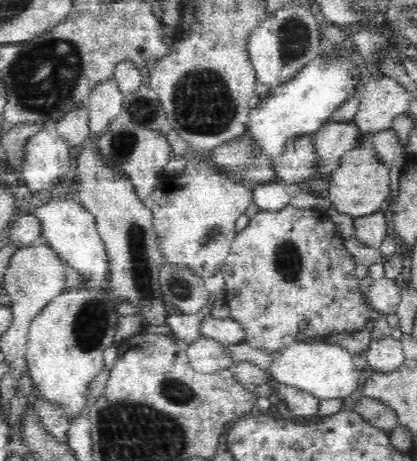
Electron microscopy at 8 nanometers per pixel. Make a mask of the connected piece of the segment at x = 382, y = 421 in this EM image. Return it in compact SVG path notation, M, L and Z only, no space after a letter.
M358 398L351 412L356 413L364 425L376 428L386 436L393 436L398 426L392 411L373 399Z

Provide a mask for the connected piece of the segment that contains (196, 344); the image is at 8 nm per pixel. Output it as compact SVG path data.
M200 336L188 346L187 358L197 373L204 374L227 369L233 361L227 345Z

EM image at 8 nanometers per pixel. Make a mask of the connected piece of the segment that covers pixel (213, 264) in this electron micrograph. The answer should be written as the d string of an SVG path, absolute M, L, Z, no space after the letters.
M191 159L183 174L181 177L166 176L145 196L143 204L152 211L152 226L156 233L157 246L164 259L174 264L188 265L196 275L204 279L219 271L218 268L237 235L236 219L248 208L253 198L253 191L239 182L218 174L206 163Z

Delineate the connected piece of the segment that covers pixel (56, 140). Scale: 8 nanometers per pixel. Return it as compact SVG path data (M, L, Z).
M54 128L33 134L25 144L20 166L22 180L32 193L58 187L60 178L70 170L70 148Z

